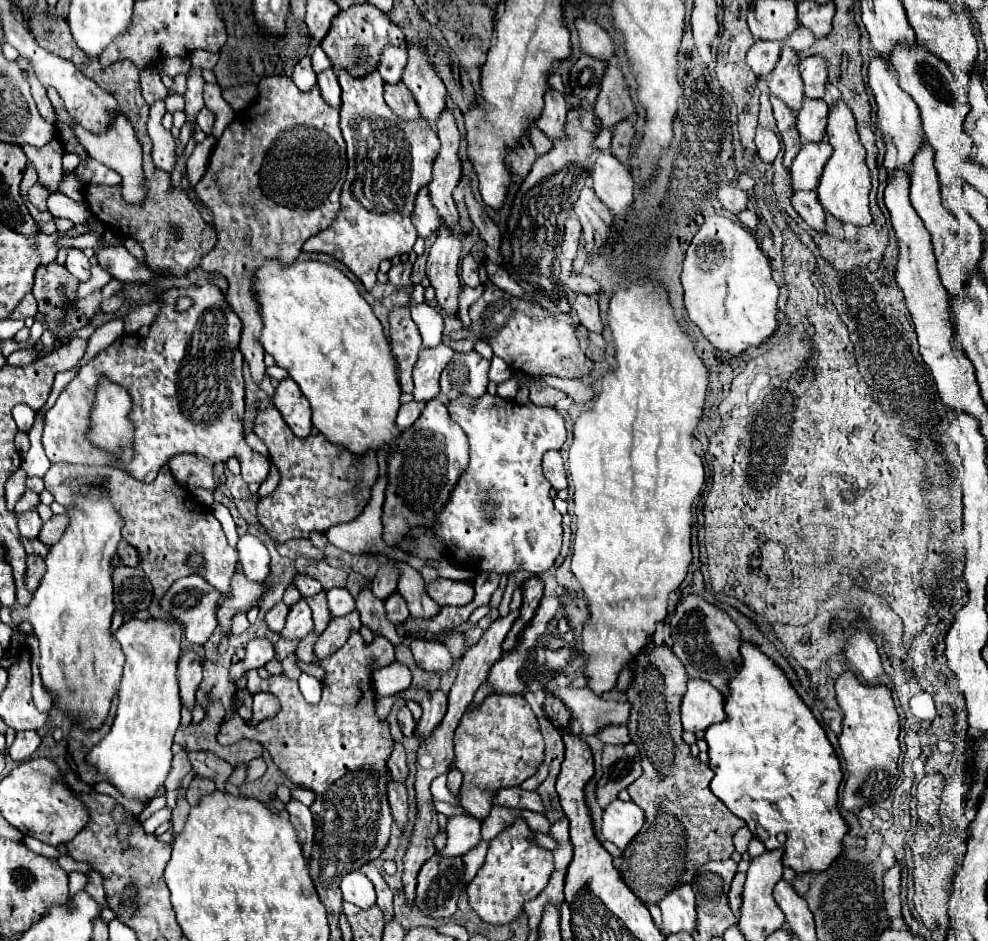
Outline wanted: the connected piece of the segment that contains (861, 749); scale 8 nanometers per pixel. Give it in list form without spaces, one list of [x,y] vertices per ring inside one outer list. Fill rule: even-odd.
[[[845,671],[835,683],[835,695],[843,709],[843,733],[839,745],[847,763],[849,779],[843,787],[843,809],[859,811],[873,807],[887,799],[897,785],[897,759],[899,759],[899,715],[893,705],[891,691],[883,685],[865,687],[851,671]]]

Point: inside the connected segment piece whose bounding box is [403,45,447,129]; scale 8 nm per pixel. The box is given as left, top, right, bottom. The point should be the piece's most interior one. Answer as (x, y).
(429, 92)

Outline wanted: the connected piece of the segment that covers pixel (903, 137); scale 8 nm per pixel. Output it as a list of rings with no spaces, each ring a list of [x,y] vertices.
[[[873,55],[871,63],[869,63],[869,71],[867,71],[867,83],[869,89],[873,91],[875,103],[877,103],[877,127],[883,135],[887,153],[885,153],[885,169],[893,171],[897,167],[909,167],[913,161],[913,155],[917,153],[921,141],[923,141],[923,129],[921,129],[921,113],[919,107],[915,105],[915,101],[909,97],[909,93],[905,93],[899,87],[897,81],[897,73],[893,69],[893,65],[881,57],[881,55]]]

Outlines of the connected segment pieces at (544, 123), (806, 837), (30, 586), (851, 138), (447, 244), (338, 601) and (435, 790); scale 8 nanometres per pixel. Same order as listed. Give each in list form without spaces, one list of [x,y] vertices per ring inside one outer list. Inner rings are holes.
[[[547,89],[547,93],[545,93],[545,107],[543,107],[543,111],[541,111],[541,115],[537,117],[535,123],[545,135],[561,137],[567,111],[569,109],[567,109],[565,97],[559,91],[555,91],[555,89]]]
[[[741,639],[741,647],[739,647],[739,653],[741,653],[741,663],[735,667],[735,675],[729,679],[729,695],[725,697],[725,721],[721,723],[713,723],[707,731],[705,731],[705,741],[709,745],[709,767],[711,771],[715,773],[713,781],[711,781],[711,791],[729,807],[731,813],[735,813],[737,817],[741,817],[747,827],[757,835],[757,827],[765,829],[765,833],[769,835],[769,839],[763,841],[763,845],[767,849],[777,849],[779,847],[779,841],[777,841],[777,833],[785,833],[787,835],[787,841],[781,845],[785,855],[783,855],[783,865],[789,865],[791,869],[797,869],[797,873],[805,873],[805,871],[817,871],[817,869],[825,869],[825,865],[829,865],[829,861],[835,861],[839,855],[841,855],[841,839],[843,835],[847,833],[847,825],[843,821],[843,817],[839,815],[837,811],[837,801],[839,801],[839,785],[843,781],[843,773],[841,773],[841,763],[835,755],[835,749],[831,747],[827,735],[825,735],[825,729],[819,725],[819,721],[815,719],[815,715],[811,713],[811,709],[803,703],[803,699],[799,697],[799,693],[793,689],[791,681],[787,679],[787,675],[783,673],[783,669],[773,661],[769,659],[761,649],[759,645],[755,645],[753,641],[745,641]]]
[[[29,555],[27,557],[27,571],[25,571],[25,587],[27,587],[27,591],[33,591],[37,587],[37,581],[41,579],[41,573],[45,573],[43,557]]]
[[[843,99],[835,101],[829,113],[829,125],[827,125],[827,139],[833,147],[833,155],[827,161],[817,195],[825,211],[829,211],[833,217],[853,223],[853,225],[869,225],[871,215],[869,215],[869,191],[871,191],[871,177],[869,169],[865,165],[865,149],[859,143],[859,135],[855,129],[855,117],[851,109],[843,103]]]
[[[439,223],[437,241],[433,243],[427,259],[427,277],[435,287],[435,299],[447,313],[457,313],[457,295],[461,279],[457,275],[461,261],[461,239],[457,231]]]
[[[333,587],[327,591],[327,607],[329,607],[333,617],[345,615],[345,613],[351,613],[355,609],[355,599],[347,589]]]
[[[441,775],[439,779],[435,779],[431,783],[431,793],[437,801],[445,801],[445,803],[451,803],[451,805],[459,805],[461,799],[457,793],[453,793],[449,787],[447,787],[447,775]]]

